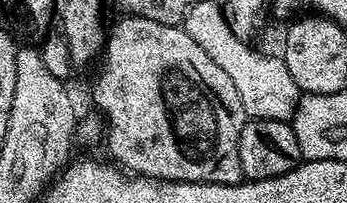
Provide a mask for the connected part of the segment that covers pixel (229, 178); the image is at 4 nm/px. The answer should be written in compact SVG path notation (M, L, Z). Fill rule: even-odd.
M122 16L122 19L111 30L109 27L108 33L105 35L105 43L100 51L102 67L99 68L98 79L94 82L94 102L103 110L101 113L104 115L104 143L106 142L111 156L115 158L111 159L119 167L143 178L165 179L167 182L183 184L207 182L208 184L236 186L244 178L240 168L238 141L242 125L248 120L244 112L244 104L240 104L240 92L236 92L236 87L232 85L232 79L213 62L212 56L208 56L208 52L204 52L204 48L200 48L200 44L196 44L196 40L192 40L192 36L188 36L181 25L174 25L178 24L171 24L169 21L157 22L137 16Z

